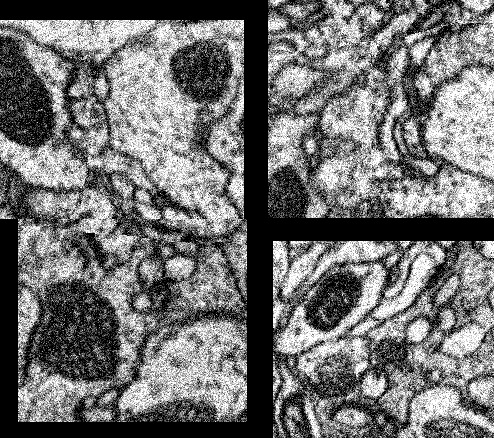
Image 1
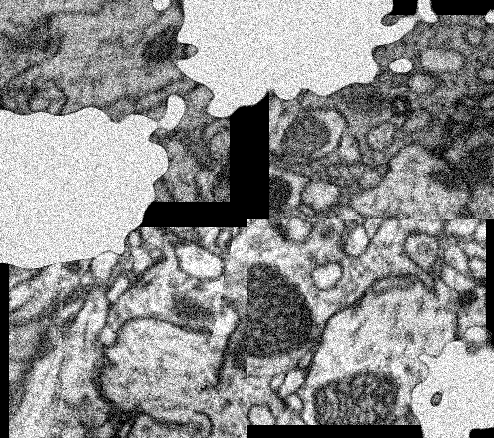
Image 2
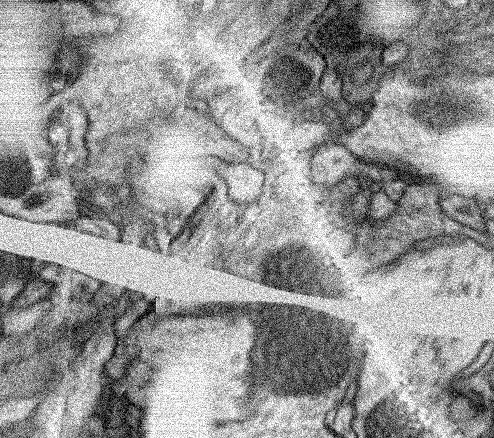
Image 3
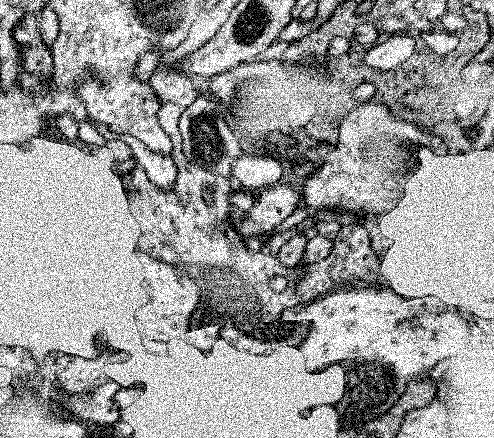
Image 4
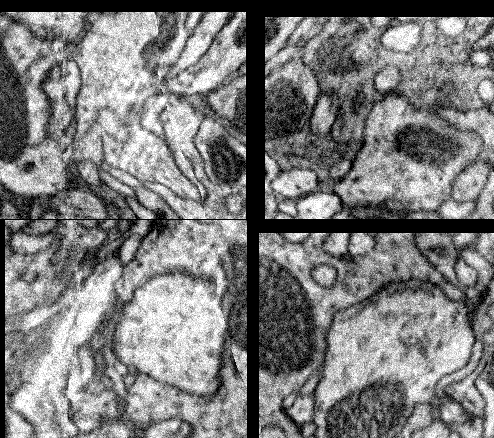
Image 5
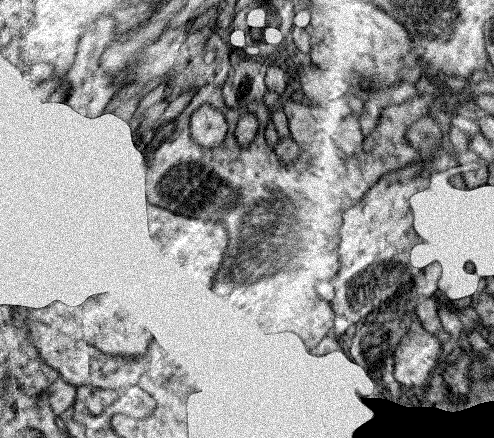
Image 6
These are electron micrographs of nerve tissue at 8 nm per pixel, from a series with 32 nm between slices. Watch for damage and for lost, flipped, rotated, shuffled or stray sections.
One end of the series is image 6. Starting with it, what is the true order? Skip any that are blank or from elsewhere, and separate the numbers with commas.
6, 2, 3, 5, 4, 1

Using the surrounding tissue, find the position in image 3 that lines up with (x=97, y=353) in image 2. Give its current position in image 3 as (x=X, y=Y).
(x=102, y=386)

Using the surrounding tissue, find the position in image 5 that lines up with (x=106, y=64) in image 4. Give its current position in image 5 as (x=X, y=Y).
(x=121, y=112)

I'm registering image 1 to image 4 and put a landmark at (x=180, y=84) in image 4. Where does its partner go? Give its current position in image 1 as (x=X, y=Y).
(x=239, y=153)

